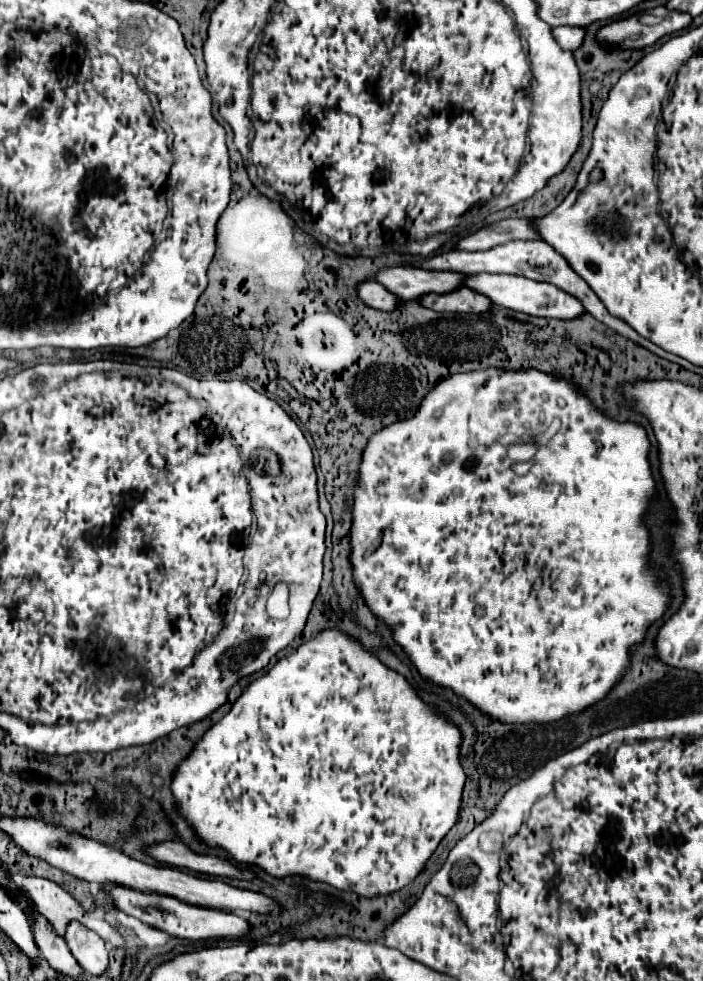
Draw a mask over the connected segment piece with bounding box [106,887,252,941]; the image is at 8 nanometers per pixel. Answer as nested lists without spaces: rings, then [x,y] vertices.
[[[108,887],[108,897],[114,901],[118,909],[122,909],[126,915],[132,915],[150,927],[156,927],[160,931],[166,931],[174,937],[192,939],[192,941],[206,941],[206,939],[230,939],[230,937],[246,937],[252,931],[252,923],[244,917],[238,917],[230,911],[218,911],[208,907],[196,907],[182,901],[176,901],[174,897],[160,895],[160,893],[142,893],[126,887]]]

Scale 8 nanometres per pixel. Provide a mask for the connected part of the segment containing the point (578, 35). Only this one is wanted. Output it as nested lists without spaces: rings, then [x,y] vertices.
[[[556,27],[552,33],[554,33],[556,41],[562,45],[562,49],[576,51],[584,43],[586,29],[582,29],[582,27]]]

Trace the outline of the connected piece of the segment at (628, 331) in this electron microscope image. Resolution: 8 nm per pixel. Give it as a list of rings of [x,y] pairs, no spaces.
[[[510,241],[506,245],[498,245],[494,249],[488,249],[488,251],[476,251],[476,253],[470,253],[470,251],[450,251],[450,253],[440,253],[440,255],[434,255],[430,259],[424,259],[424,263],[420,263],[418,267],[422,269],[436,269],[436,271],[460,271],[460,273],[512,273],[512,275],[524,275],[528,279],[534,279],[534,281],[546,281],[546,283],[552,283],[560,289],[564,289],[566,293],[578,297],[582,301],[582,305],[586,307],[586,311],[596,317],[598,321],[602,321],[604,325],[608,325],[610,329],[614,329],[616,333],[620,333],[622,337],[628,337],[630,341],[636,341],[638,345],[642,345],[644,349],[664,357],[664,359],[670,359],[670,361],[680,361],[680,357],[656,347],[652,341],[640,337],[632,327],[628,327],[622,319],[616,319],[614,315],[610,315],[604,307],[604,303],[600,301],[600,297],[590,289],[590,285],[568,265],[568,261],[552,247],[548,245],[546,241]]]

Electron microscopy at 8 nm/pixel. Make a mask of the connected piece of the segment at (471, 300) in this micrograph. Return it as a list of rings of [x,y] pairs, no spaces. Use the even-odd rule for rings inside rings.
[[[468,287],[444,295],[430,293],[426,297],[420,297],[420,303],[434,311],[452,311],[452,313],[484,313],[492,307],[492,301],[488,297]]]

